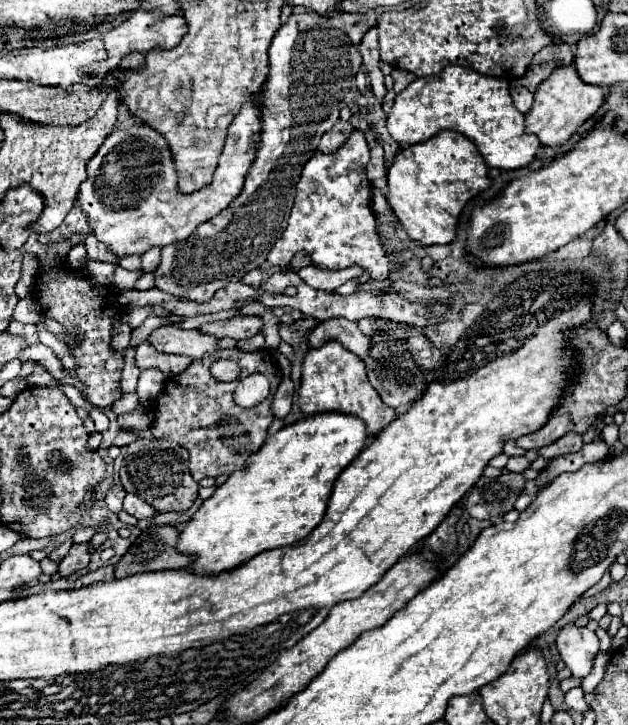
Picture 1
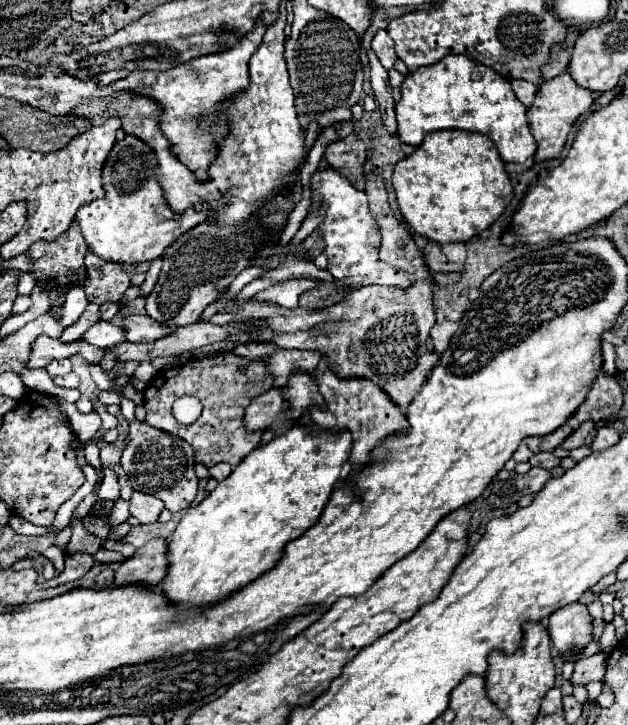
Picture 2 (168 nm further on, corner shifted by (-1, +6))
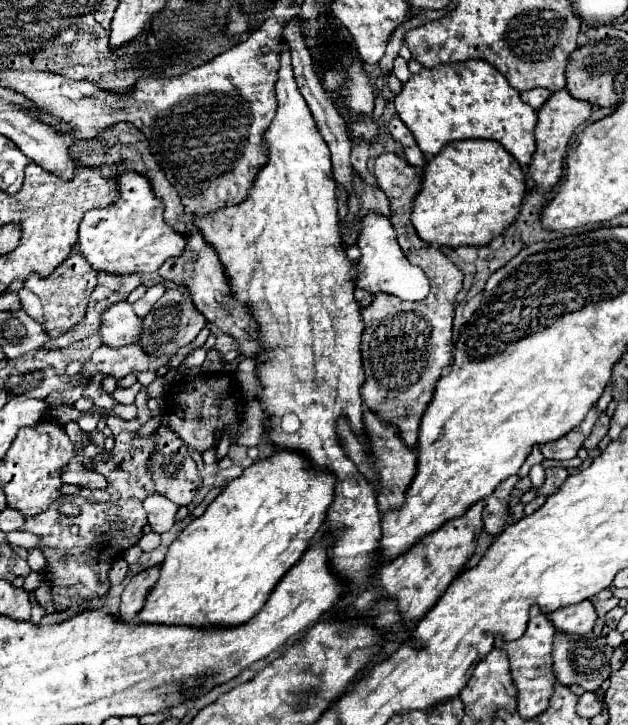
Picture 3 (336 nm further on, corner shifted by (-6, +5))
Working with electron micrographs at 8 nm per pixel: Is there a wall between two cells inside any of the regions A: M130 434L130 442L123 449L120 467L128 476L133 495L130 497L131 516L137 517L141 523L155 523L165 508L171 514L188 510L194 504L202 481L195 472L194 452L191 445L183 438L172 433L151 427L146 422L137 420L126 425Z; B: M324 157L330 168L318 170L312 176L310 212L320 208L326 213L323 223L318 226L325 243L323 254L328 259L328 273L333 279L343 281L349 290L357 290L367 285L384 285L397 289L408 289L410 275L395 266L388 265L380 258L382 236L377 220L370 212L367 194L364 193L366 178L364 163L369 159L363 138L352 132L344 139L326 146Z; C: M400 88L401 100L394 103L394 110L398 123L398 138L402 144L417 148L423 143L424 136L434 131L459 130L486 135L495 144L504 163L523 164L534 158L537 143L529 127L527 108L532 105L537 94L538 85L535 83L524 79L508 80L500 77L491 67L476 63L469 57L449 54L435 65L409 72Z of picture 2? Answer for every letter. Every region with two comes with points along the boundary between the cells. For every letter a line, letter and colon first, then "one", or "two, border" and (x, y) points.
A: two, border (133, 490), (153, 494), (166, 507)
B: two, border (330, 167), (336, 168), (353, 185), (363, 191)
C: two, border (510, 80), (514, 94), (527, 107)

